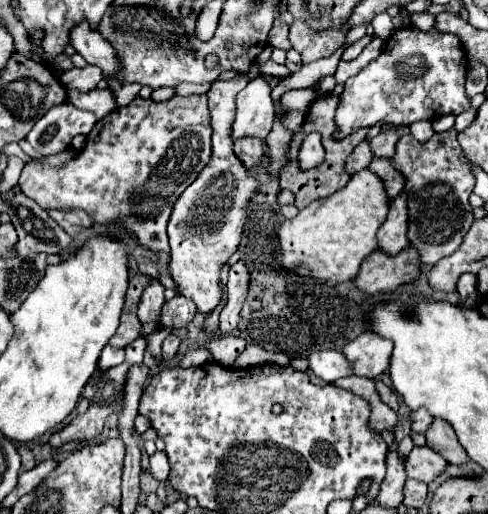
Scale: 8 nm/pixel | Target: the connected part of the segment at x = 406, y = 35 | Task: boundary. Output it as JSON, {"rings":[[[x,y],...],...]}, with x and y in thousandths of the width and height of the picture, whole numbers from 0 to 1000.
{"rings":[[[852,53],[807,60],[791,80],[783,107],[705,161],[701,196],[689,216],[689,239],[697,251],[684,267],[701,270],[738,247],[762,247],[775,235],[820,247],[861,232],[889,232],[889,224],[939,224],[967,212],[951,177],[951,115],[943,76],[926,72],[926,64],[898,64],[893,56],[869,64]]]}

